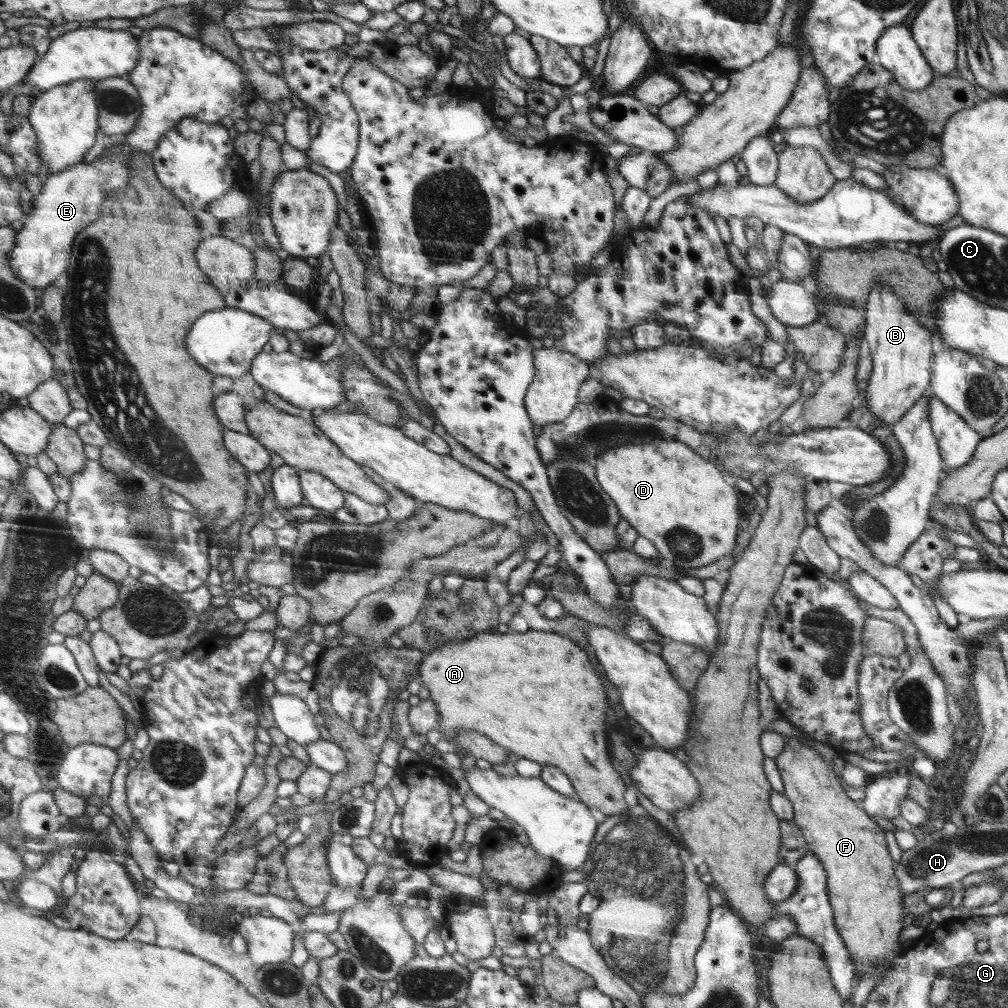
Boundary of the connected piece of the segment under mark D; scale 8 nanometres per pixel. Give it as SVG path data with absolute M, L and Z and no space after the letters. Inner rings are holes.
M653 440L636 446L609 448L593 460L595 475L604 492L616 503L620 519L648 538L657 548L658 556L668 566L677 566L687 572L708 566L730 555L738 532L739 494L728 486L716 465L696 453L685 443L675 440Z

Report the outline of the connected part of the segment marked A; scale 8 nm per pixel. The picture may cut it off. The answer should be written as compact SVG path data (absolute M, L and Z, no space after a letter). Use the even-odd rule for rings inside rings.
M528 630L524 633L486 633L480 632L476 637L470 638L460 643L446 643L442 647L431 650L430 654L425 654L420 663L418 671L418 680L422 686L425 686L430 692L430 698L434 700L440 713L440 732L451 738L455 738L455 732L458 729L476 730L476 732L487 735L496 742L499 746L506 748L514 753L518 758L528 759L539 763L541 766L552 765L558 767L570 779L575 790L575 796L582 801L586 806L596 806L600 812L606 815L615 815L623 813L626 810L626 802L624 798L624 781L621 774L612 766L610 756L608 756L607 736L604 734L604 720L606 720L606 690L602 686L602 680L598 678L596 670L592 668L590 660L586 658L584 650L579 648L574 642L568 638L560 636L554 632L545 632L540 630Z

